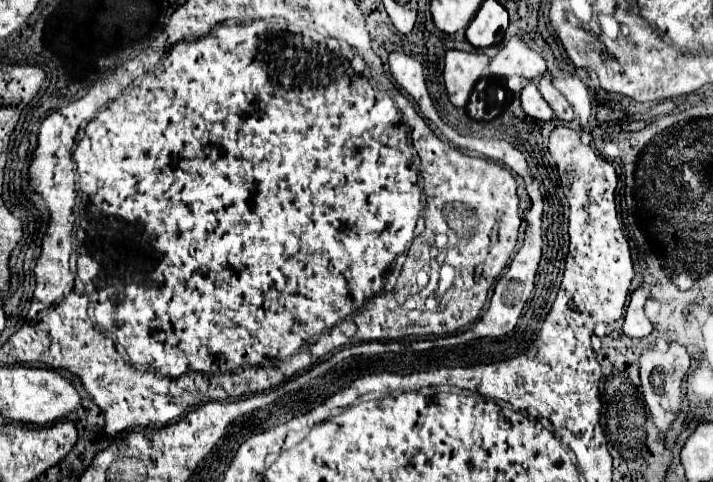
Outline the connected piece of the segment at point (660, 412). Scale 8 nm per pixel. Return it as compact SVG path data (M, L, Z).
M669 344L667 352L659 352L659 350L647 350L641 356L641 386L643 386L643 396L647 402L647 408L653 416L655 426L659 428L659 432L667 432L671 422L679 416L681 408L683 408L683 398L681 398L681 384L683 378L689 372L689 354L681 344Z

